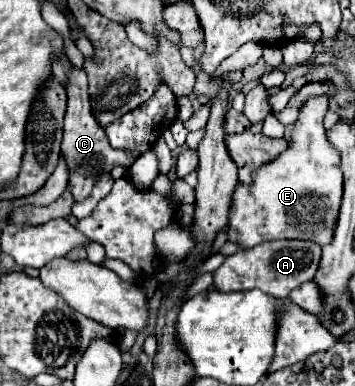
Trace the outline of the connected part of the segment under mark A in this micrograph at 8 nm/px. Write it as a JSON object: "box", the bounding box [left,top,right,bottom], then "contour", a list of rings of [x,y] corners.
{"box":[212,242,320,298],"contour":[[[264,242],[252,250],[238,250],[228,256],[224,264],[212,274],[212,286],[218,292],[240,292],[240,290],[264,290],[274,298],[286,298],[294,288],[314,278],[320,262],[320,246],[314,242]]]}

